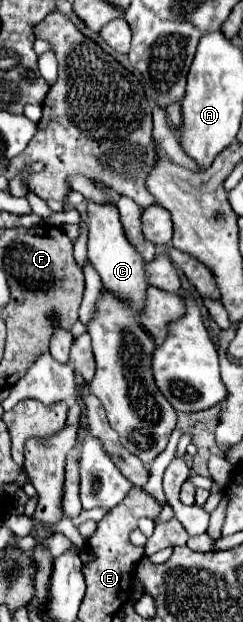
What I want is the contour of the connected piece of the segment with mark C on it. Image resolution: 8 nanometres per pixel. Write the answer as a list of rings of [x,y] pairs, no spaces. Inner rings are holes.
[[[88,201],[86,207],[86,225],[88,225],[88,259],[102,277],[102,283],[116,293],[116,297],[122,297],[124,301],[132,301],[134,311],[144,305],[144,289],[148,287],[144,277],[144,261],[136,253],[136,249],[130,245],[130,241],[124,235],[118,209],[114,203],[94,203]]]

